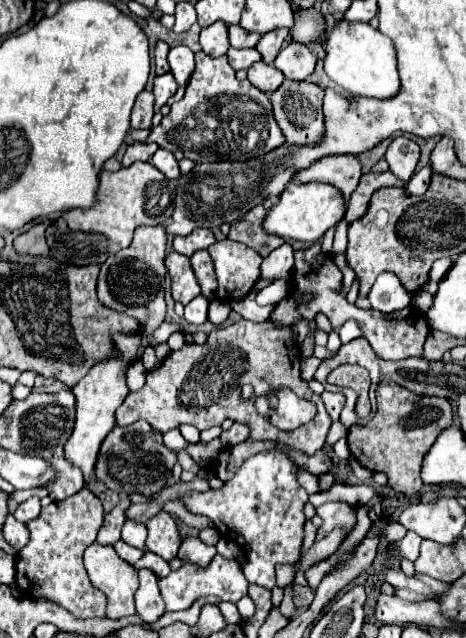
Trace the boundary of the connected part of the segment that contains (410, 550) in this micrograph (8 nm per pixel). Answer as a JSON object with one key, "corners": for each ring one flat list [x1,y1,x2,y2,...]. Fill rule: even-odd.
{"corners":[[407,532,407,536,401,542,397,542,397,552,409,558,411,562,415,562,419,556,419,544,421,544,421,538,415,532]]}

